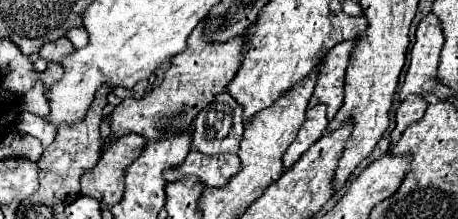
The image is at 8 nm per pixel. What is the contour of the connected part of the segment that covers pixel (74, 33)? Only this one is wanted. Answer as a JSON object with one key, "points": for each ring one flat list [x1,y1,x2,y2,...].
{"points":[[83,27,69,30,66,37,71,40,76,49,83,48,88,44,88,35]]}

